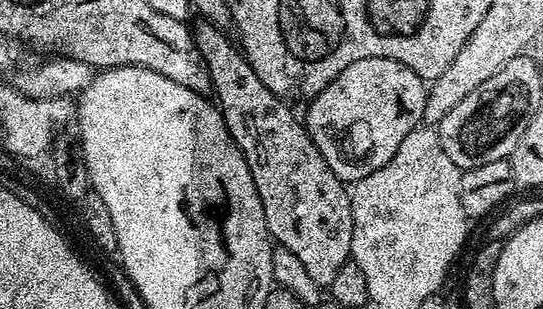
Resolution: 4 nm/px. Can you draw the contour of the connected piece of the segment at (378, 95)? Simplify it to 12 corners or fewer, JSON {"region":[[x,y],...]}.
{"region":[[372,57],[313,99],[304,126],[347,185],[423,122],[427,84]]}

